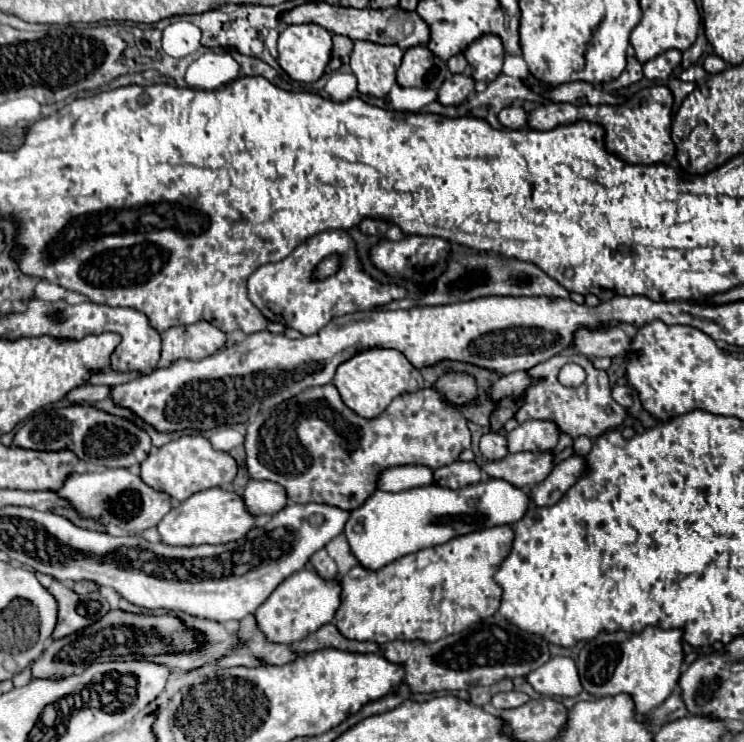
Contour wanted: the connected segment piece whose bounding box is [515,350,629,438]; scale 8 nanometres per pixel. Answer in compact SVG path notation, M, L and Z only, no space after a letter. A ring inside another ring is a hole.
M561 352L561 356L553 356L553 360L547 360L545 364L537 364L535 368L529 370L531 376L535 378L545 378L545 382L539 382L535 384L533 388L527 390L525 394L525 406L515 414L515 418L519 422L527 422L527 420L553 420L561 432L567 432L571 434L573 438L585 434L589 438L597 438L601 436L603 432L611 430L611 428L619 428L629 412L627 408L619 406L613 396L611 396L611 384L609 384L609 378L603 370L595 370L591 360L577 354L577 352ZM567 362L575 362L579 364L585 372L587 372L587 378L581 386L577 388L567 388L563 386L559 380L557 380L557 374L559 370L567 364Z

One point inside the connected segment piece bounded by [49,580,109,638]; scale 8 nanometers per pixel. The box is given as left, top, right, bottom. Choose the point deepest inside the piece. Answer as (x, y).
(75, 612)

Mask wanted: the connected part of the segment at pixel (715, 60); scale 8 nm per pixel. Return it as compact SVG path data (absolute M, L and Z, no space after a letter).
M711 54L711 56L707 56L707 58L705 58L703 68L705 68L709 74L719 74L719 72L723 72L723 70L727 68L727 64L725 64L719 56Z

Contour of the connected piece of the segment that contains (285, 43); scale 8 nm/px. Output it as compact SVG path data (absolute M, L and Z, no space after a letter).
M317 24L287 26L279 34L279 66L297 82L315 82L331 58L331 34Z

